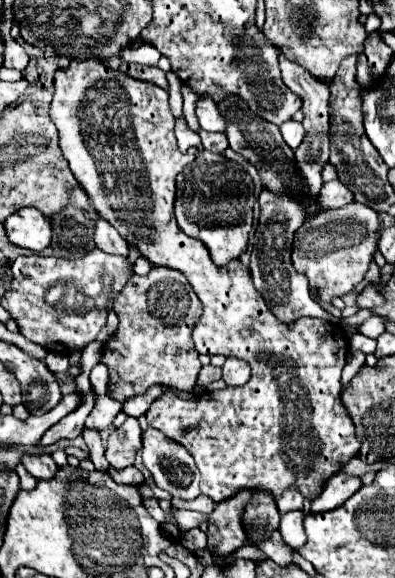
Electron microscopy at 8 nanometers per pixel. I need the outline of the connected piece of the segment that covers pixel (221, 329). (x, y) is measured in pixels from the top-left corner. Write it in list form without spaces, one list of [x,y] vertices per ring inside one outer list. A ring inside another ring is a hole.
[[[90,58],[90,60],[72,60],[70,62],[70,68],[68,70],[58,70],[56,76],[54,76],[54,98],[52,98],[52,104],[50,104],[50,118],[52,122],[56,124],[58,128],[58,134],[60,134],[60,148],[62,148],[62,154],[64,158],[68,160],[70,164],[70,170],[74,172],[78,184],[86,190],[86,194],[92,198],[94,202],[94,208],[98,210],[98,214],[102,218],[106,218],[118,232],[120,236],[126,240],[126,242],[132,242],[138,246],[140,254],[144,254],[154,266],[172,266],[176,270],[180,270],[188,282],[192,284],[194,292],[198,294],[202,306],[204,306],[204,312],[202,312],[202,318],[196,322],[194,330],[192,330],[192,340],[194,340],[194,346],[196,346],[196,352],[198,354],[206,354],[206,356],[212,356],[212,354],[222,354],[222,356],[234,356],[234,358],[240,358],[244,362],[250,364],[252,368],[252,378],[248,384],[244,386],[230,386],[230,388],[224,388],[220,392],[204,392],[196,402],[188,402],[188,400],[182,400],[178,396],[172,396],[172,394],[164,394],[160,396],[156,402],[152,402],[150,410],[146,412],[146,420],[148,420],[148,426],[156,428],[156,430],[162,430],[168,438],[174,438],[176,442],[180,442],[182,446],[186,446],[186,450],[194,456],[196,460],[196,466],[202,474],[202,480],[200,480],[200,488],[202,488],[202,494],[210,496],[214,502],[222,502],[230,496],[234,496],[238,490],[242,488],[250,488],[252,492],[258,492],[258,490],[266,490],[270,492],[274,498],[278,498],[278,494],[282,494],[284,490],[288,488],[296,488],[296,490],[302,490],[302,494],[306,498],[316,498],[322,490],[322,484],[324,480],[328,480],[332,474],[336,474],[350,458],[354,458],[360,450],[360,442],[356,440],[356,434],[354,434],[354,424],[350,420],[350,414],[348,410],[342,406],[342,400],[340,400],[340,394],[342,394],[342,386],[340,386],[340,372],[346,364],[346,354],[348,354],[348,340],[344,336],[344,332],[340,328],[336,330],[328,330],[328,322],[322,322],[318,318],[300,318],[296,322],[280,322],[274,318],[274,314],[268,310],[268,306],[262,302],[262,296],[258,294],[258,290],[254,288],[252,284],[252,276],[250,276],[250,270],[246,266],[242,266],[240,260],[234,260],[230,262],[226,268],[218,268],[214,266],[214,262],[210,260],[210,254],[206,250],[206,246],[202,246],[202,242],[198,242],[196,238],[190,238],[186,234],[182,234],[182,230],[178,230],[178,224],[174,222],[174,194],[176,194],[176,174],[184,170],[184,166],[188,166],[196,154],[198,154],[198,148],[188,148],[186,152],[180,152],[178,144],[176,144],[176,136],[174,136],[174,116],[170,112],[170,106],[168,106],[168,92],[162,90],[160,86],[154,86],[150,82],[142,82],[142,80],[134,80],[126,74],[122,74],[120,70],[112,70],[108,62],[104,60],[98,60],[98,58]]]

